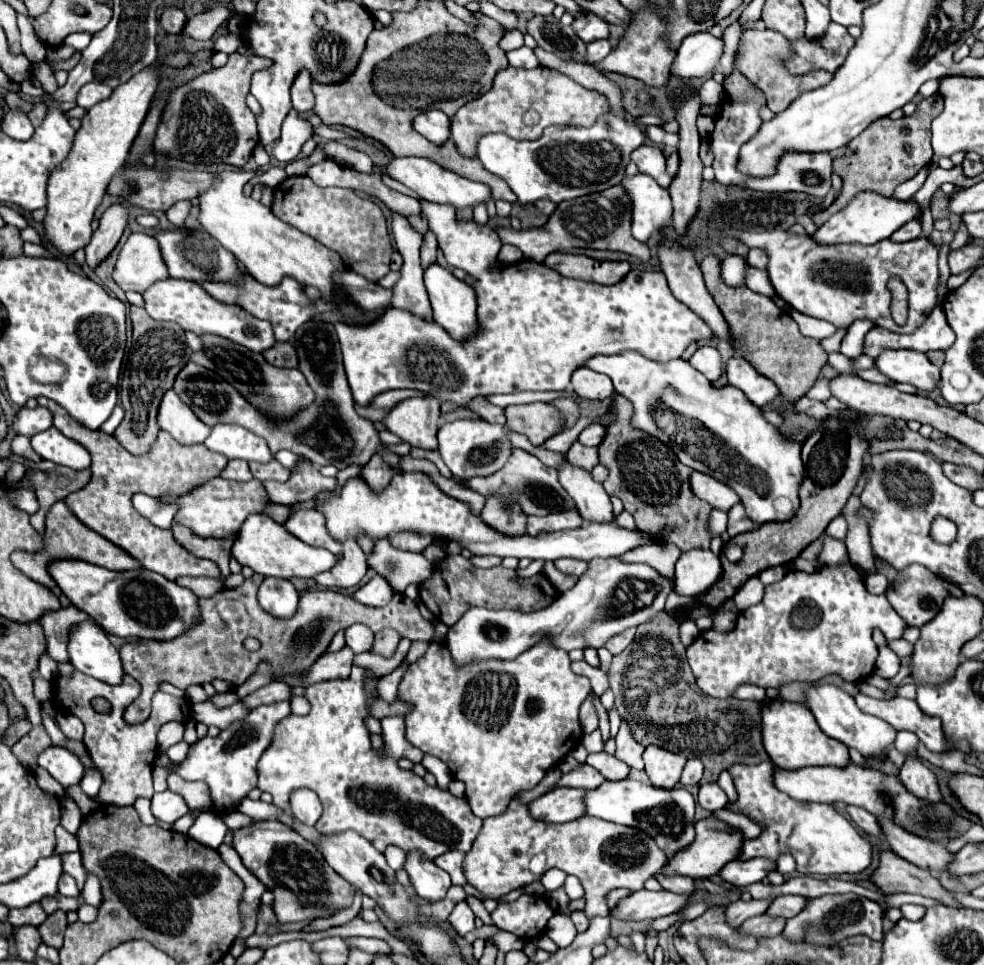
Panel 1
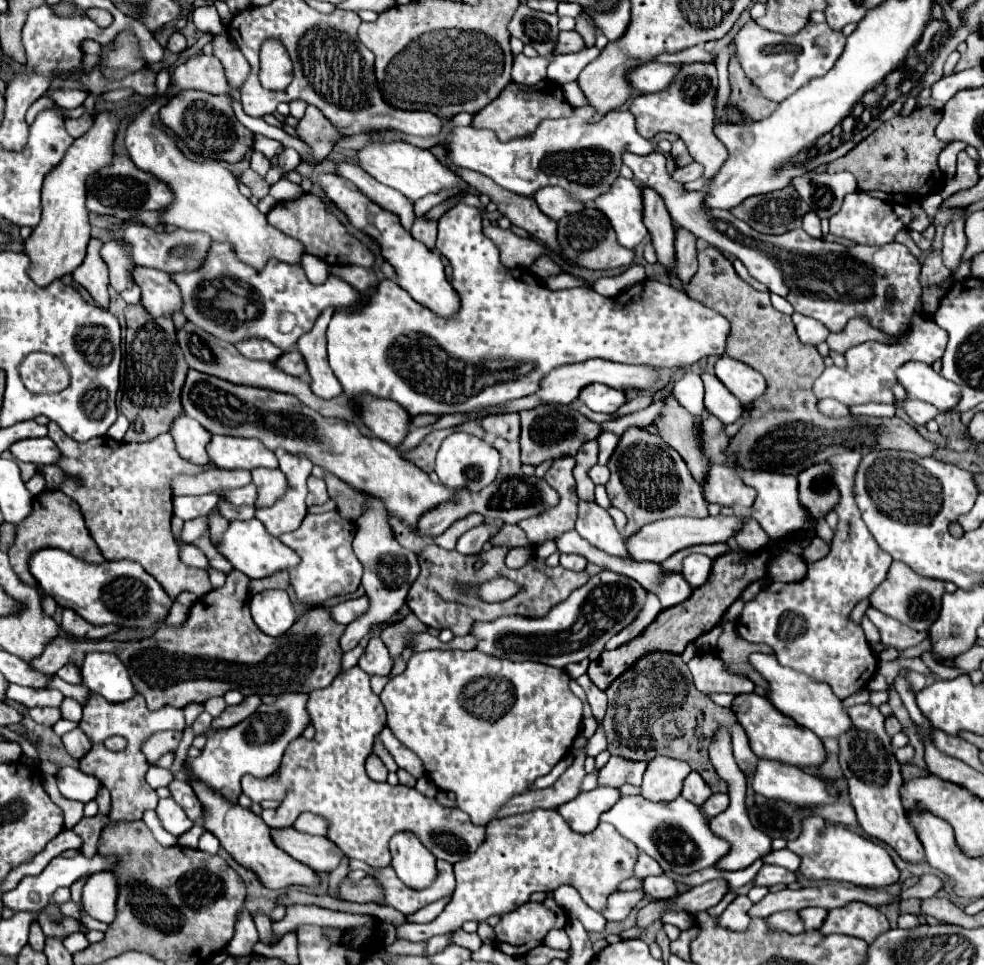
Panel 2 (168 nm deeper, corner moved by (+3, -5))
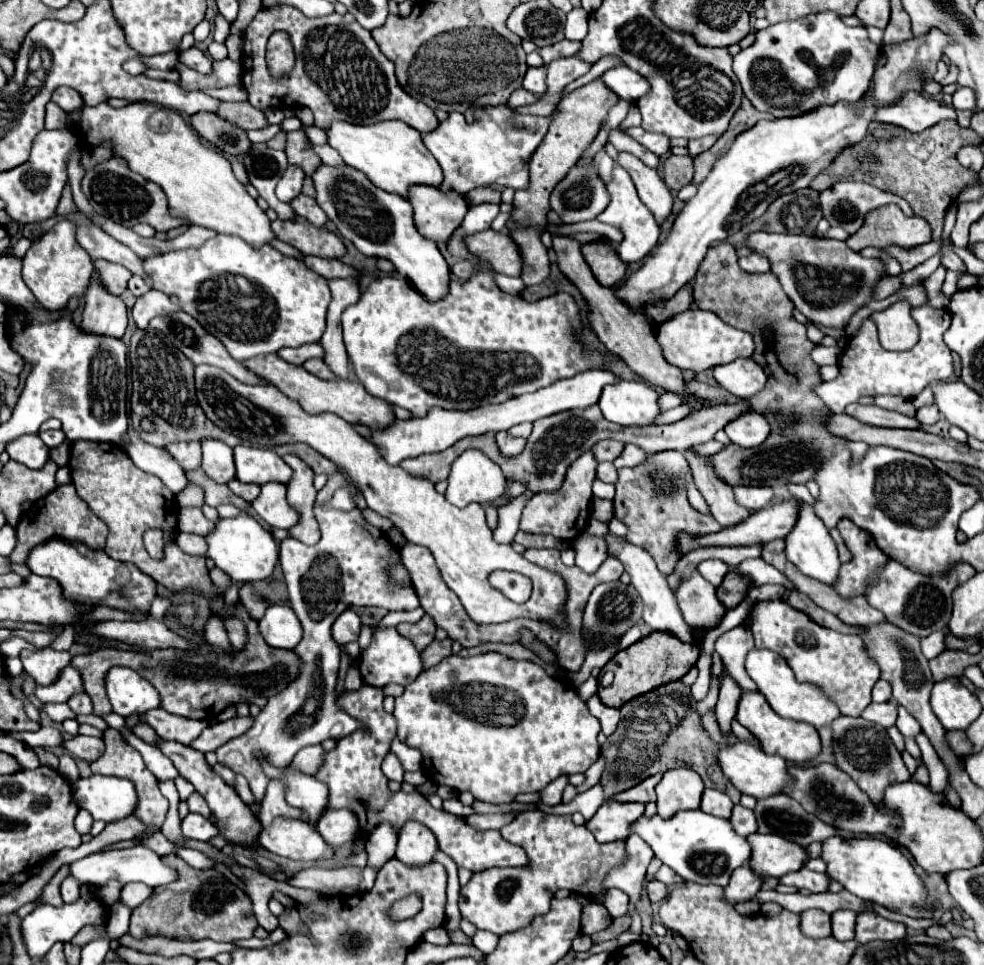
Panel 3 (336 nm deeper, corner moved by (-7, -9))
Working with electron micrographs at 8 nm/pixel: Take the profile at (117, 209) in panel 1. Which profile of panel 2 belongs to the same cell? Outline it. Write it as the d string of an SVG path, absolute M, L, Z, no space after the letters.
M91 240L83 264L73 272L73 280L91 294L91 298L97 302L101 310L109 310L109 292L107 292L109 272L105 262L101 262L99 250L101 250L101 242Z

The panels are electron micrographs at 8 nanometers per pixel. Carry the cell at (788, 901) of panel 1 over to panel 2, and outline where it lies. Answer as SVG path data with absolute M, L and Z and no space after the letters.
M805 908L799 914L801 914L807 930L819 930L823 926L825 918L827 918L827 910L825 908Z

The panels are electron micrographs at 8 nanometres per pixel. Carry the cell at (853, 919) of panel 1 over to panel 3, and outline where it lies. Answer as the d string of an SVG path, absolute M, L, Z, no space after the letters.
M875 912L857 914L855 924L855 940L859 944L875 942L875 940L899 940L905 938L905 924L887 920Z

